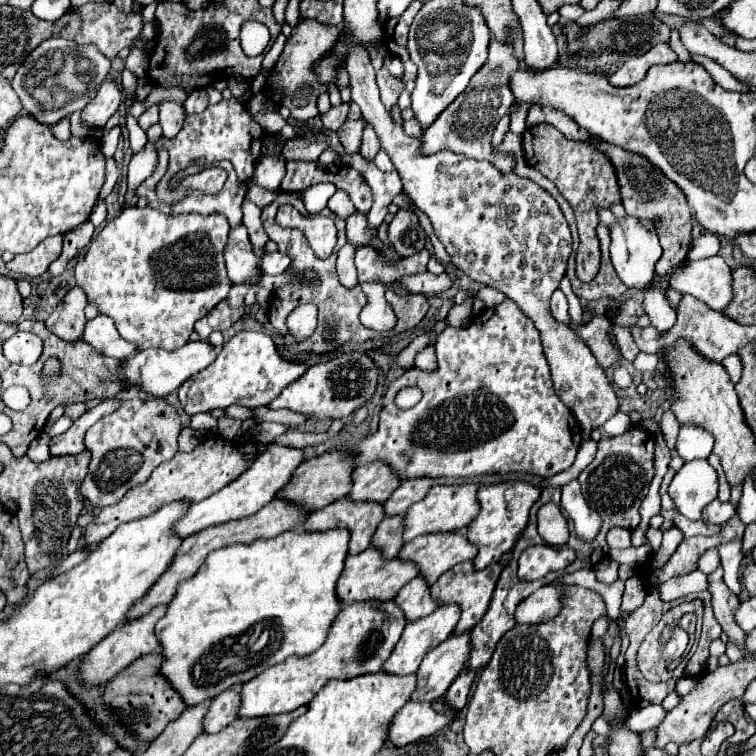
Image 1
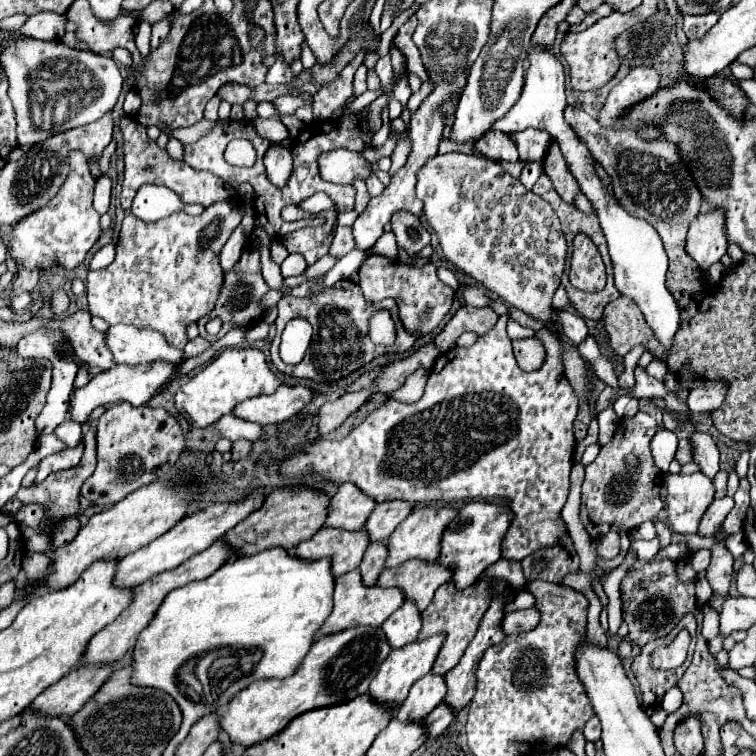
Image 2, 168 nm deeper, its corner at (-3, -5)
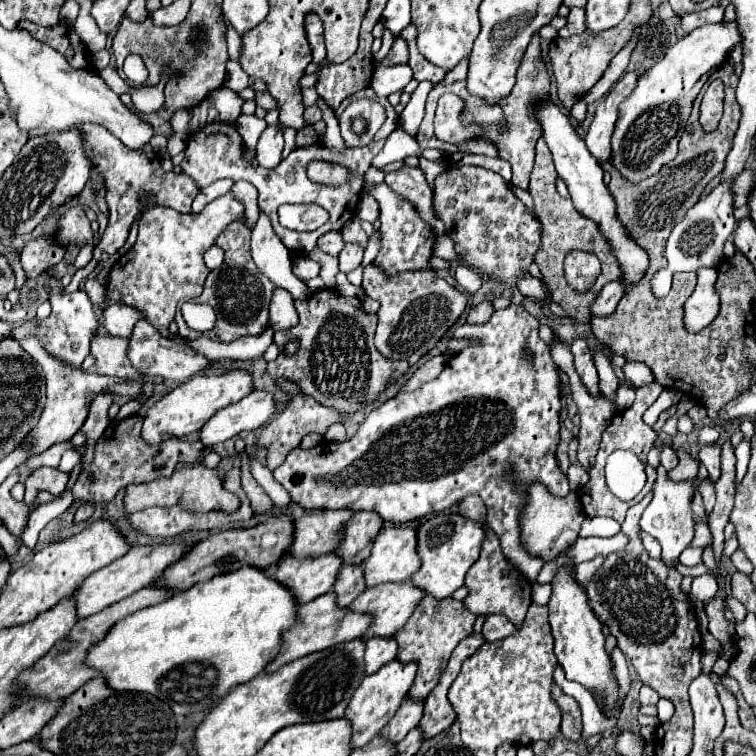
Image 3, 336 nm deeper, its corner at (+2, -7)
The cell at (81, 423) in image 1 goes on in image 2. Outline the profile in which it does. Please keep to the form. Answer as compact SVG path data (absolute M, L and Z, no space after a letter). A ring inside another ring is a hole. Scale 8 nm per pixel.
M78 445L76 449L66 449L66 451L62 451L62 453L56 453L56 455L50 455L50 457L46 457L46 459L42 459L40 465L38 465L36 483L42 483L50 473L76 467L76 465L80 463L82 451L84 451L84 445Z

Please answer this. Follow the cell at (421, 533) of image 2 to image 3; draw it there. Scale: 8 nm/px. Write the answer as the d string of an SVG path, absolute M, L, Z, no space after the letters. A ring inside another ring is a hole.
M399 525L379 531L369 559L363 563L367 587L387 581L409 581L419 571L417 527Z

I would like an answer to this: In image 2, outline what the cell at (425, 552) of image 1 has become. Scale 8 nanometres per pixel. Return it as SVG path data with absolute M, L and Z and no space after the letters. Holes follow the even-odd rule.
M408 561L394 569L384 569L376 581L376 587L388 589L398 587L406 601L414 601L418 611L424 611L434 591L452 577L452 571L440 567L438 563L424 563L424 561Z

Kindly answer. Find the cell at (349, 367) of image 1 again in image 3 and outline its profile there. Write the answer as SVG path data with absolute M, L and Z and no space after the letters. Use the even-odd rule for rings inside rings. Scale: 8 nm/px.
M253 391L241 401L217 411L201 429L201 441L207 447L227 441L241 431L265 427L275 415L275 397L269 391Z

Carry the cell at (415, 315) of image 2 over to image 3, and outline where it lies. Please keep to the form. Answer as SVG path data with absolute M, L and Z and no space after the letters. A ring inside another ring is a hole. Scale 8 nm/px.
M375 263L367 265L363 271L363 291L367 297L377 299L381 303L379 307L379 325L375 333L375 345L377 349L391 359L407 359L411 365L419 361L429 349L435 347L435 343L443 337L443 333L457 321L457 317L463 313L467 305L467 297L451 287L445 279L435 275L433 269L423 269L423 271L403 271L397 275L387 275L383 269L379 269Z

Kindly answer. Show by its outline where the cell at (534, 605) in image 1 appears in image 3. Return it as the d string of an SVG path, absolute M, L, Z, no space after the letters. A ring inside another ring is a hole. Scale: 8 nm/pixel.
M489 615L487 619L485 619L485 625L483 625L483 637L487 639L487 641L501 641L501 639L505 639L505 637L511 637L511 635L515 635L519 629L507 619L507 617L503 617L503 615Z

